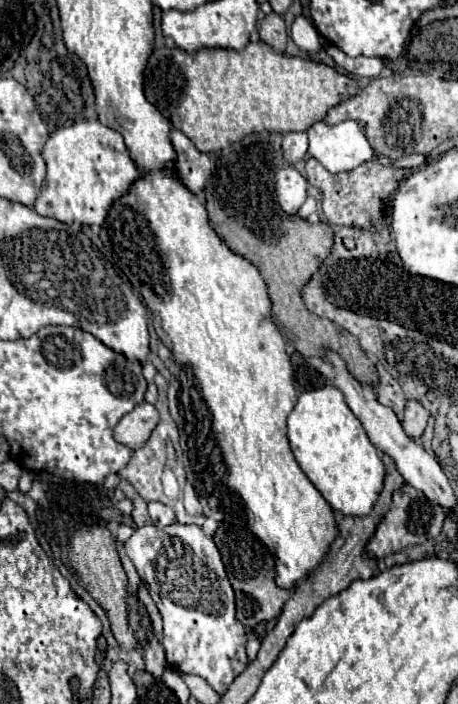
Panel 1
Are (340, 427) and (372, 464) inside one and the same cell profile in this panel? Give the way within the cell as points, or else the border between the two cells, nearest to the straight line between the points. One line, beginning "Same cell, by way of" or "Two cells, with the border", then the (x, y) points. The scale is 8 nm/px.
Same cell, by way of (352, 447)

